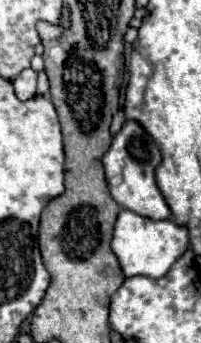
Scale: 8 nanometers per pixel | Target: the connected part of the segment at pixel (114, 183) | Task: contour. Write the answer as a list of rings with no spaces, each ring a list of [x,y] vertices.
[[[126,122],[122,130],[114,136],[114,142],[110,150],[104,154],[102,164],[106,170],[106,180],[112,198],[122,206],[138,216],[150,218],[150,220],[168,220],[172,216],[168,204],[164,202],[156,180],[154,180],[154,170],[160,164],[162,156],[160,150],[156,148],[154,140],[144,132],[144,128],[138,122]]]

